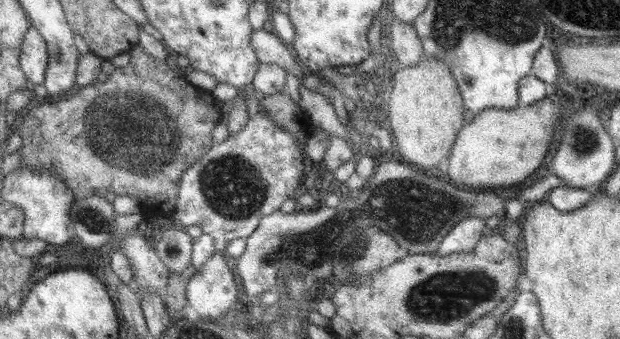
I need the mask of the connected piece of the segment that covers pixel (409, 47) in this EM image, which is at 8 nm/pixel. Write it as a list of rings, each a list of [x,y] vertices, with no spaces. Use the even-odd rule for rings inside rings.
[[[393,18],[390,24],[390,40],[391,51],[400,67],[412,67],[420,62],[423,48],[411,23],[406,24]]]

